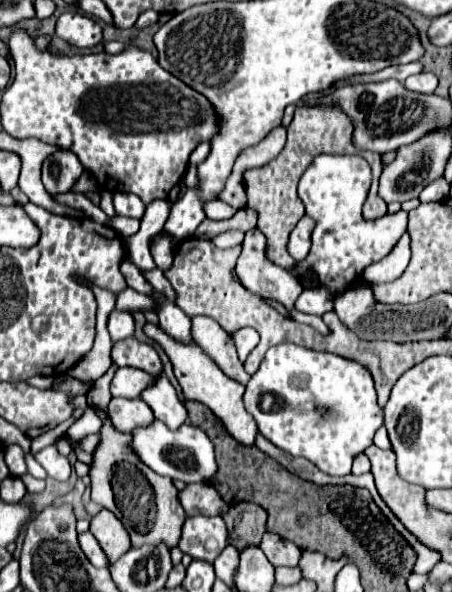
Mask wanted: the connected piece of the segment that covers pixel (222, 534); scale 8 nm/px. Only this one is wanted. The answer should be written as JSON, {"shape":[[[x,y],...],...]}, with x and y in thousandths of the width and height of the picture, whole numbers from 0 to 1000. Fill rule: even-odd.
{"shape":[[[489,873],[414,877],[396,910],[396,927],[427,944],[471,951],[480,938],[507,921],[507,897]]]}

